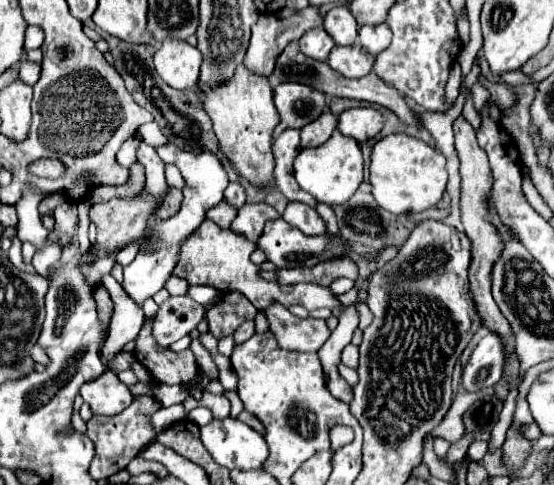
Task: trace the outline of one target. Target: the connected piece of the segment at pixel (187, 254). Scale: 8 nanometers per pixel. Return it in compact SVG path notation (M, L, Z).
M204 220L200 224L200 228L186 240L186 244L182 246L182 256L180 262L174 268L174 276L180 276L184 280L188 280L190 284L206 284L206 286L214 286L216 290L220 290L222 294L228 292L242 292L258 310L266 310L270 304L282 304L284 308L290 308L292 304L300 304L306 310L318 310L318 308L338 308L342 306L340 300L336 298L336 294L330 288L318 286L318 284L294 284L294 286L278 286L276 282L266 282L258 276L258 266L250 262L250 254L252 248L256 244L252 244L248 238L244 238L240 232L234 230L224 230L218 228L212 220Z

